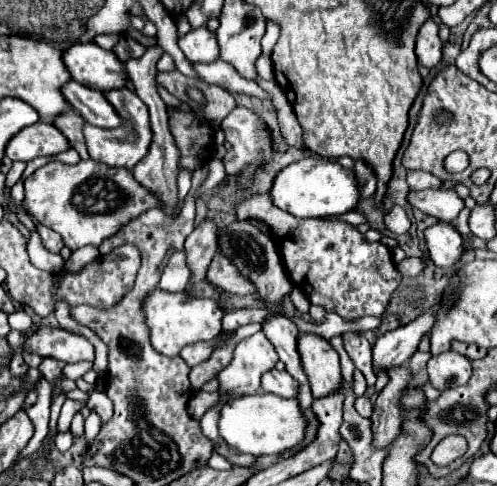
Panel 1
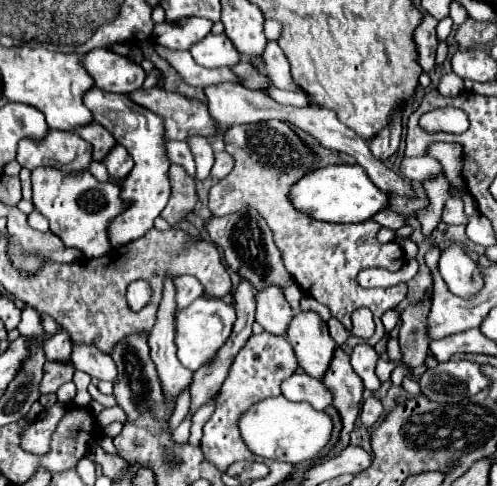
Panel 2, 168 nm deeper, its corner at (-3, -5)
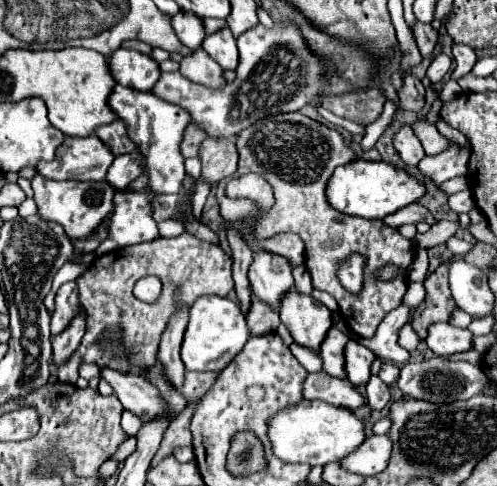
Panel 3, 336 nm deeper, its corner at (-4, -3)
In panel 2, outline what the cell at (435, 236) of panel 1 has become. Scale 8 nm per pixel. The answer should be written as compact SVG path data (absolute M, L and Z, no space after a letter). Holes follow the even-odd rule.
M451 243L439 259L439 271L451 293L459 297L471 297L481 289L479 267L469 259L459 243Z

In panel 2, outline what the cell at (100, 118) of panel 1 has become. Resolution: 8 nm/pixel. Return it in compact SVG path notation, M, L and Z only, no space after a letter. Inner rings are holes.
M91 87L83 95L85 107L93 113L93 119L103 125L105 129L111 131L111 135L121 143L129 155L135 161L133 171L129 173L127 181L121 185L121 197L131 201L131 207L123 211L119 217L115 217L109 225L109 239L111 247L121 247L127 245L139 237L145 235L147 229L153 227L155 217L161 215L165 209L169 195L171 195L171 185L167 179L167 169L169 161L165 159L165 139L163 139L163 121L155 113L147 111L145 107L135 105L127 95L117 95L117 93L107 93L103 89Z

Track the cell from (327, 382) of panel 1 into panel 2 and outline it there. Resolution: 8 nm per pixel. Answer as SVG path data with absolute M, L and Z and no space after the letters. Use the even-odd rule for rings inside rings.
M301 311L289 323L287 339L295 349L299 367L313 375L313 379L323 379L337 347L329 337L327 323L323 323L313 311Z

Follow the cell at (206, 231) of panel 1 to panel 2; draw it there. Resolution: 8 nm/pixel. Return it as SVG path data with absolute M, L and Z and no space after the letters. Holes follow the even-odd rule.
M179 275L175 279L175 285L177 285L177 309L193 303L197 297L203 295L201 283L197 283L193 275Z

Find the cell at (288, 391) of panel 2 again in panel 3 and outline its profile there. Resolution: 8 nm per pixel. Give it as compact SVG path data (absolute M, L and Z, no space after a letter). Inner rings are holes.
M326 371L310 373L306 377L304 399L318 399L318 401L330 403L334 407L344 407L350 411L366 405L366 399L358 393L354 385L350 385L348 379L332 377Z

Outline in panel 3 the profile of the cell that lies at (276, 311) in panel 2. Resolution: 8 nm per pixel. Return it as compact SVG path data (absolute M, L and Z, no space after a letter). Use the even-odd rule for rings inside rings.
M254 253L248 279L252 293L274 309L278 309L282 295L294 285L290 263L284 257L276 257L274 253Z

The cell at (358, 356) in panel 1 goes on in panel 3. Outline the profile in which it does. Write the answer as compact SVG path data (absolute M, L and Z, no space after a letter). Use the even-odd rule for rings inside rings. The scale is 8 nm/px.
M348 341L344 349L344 371L346 377L354 385L364 385L370 379L370 363L374 361L374 353L360 345L358 341Z

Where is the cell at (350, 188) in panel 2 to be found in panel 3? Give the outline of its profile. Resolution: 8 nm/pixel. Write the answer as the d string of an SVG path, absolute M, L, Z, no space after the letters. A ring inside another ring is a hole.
M352 161L334 171L328 181L326 197L334 209L348 215L358 215L366 219L382 219L410 203L416 203L426 193L424 183L420 183L414 175L404 169L386 163L386 161Z

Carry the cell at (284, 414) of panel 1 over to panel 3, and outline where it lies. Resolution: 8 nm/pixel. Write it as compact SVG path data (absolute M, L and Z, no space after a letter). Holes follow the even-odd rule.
M302 401L276 413L270 419L268 435L274 455L282 461L324 467L326 463L342 461L344 457L354 453L362 445L362 441L366 441L366 427L364 421L358 419L352 411L326 405L324 401Z

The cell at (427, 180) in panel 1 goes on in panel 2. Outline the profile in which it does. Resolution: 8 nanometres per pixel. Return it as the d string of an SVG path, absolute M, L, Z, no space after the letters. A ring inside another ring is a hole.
M407 157L407 159L401 161L401 173L403 173L405 179L425 183L429 179L441 177L443 175L443 167L433 157L415 157L415 159Z

